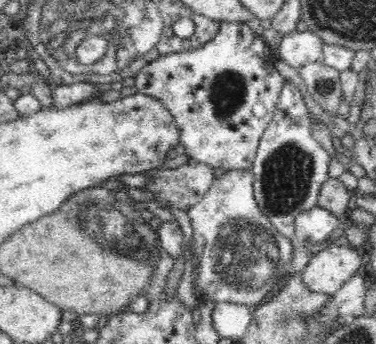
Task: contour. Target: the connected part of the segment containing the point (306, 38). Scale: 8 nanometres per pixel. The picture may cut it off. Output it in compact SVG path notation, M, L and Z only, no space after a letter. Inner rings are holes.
M295 30L285 34L278 48L285 64L299 70L307 63L321 61L324 41L311 30Z

